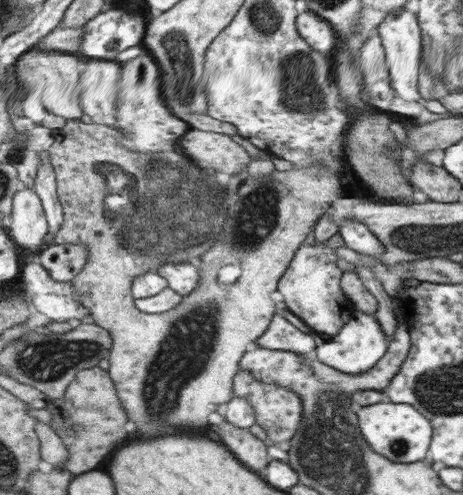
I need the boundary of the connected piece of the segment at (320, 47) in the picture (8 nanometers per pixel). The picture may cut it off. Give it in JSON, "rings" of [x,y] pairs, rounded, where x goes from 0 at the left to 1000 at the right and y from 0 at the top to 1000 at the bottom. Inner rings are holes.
{"rings":[[[652,24],[639,30],[639,57],[646,71],[685,105],[711,109],[711,101],[724,89],[719,57],[702,44],[702,38],[685,36],[676,28]]]}

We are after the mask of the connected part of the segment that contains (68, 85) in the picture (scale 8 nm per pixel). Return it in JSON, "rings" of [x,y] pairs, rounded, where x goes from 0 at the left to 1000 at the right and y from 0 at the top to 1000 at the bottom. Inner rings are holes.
{"rings":[[[110,101],[56,103],[30,127],[35,162],[56,178],[58,186],[43,204],[48,232],[76,248],[86,248],[93,226],[132,234],[140,240],[171,240],[177,232],[171,216],[171,149],[177,143],[177,119],[164,109],[136,107]]]}

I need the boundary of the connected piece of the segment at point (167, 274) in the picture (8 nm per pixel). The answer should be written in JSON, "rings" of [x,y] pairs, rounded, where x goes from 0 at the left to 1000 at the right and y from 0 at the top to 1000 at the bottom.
{"rings":[[[421,531],[352,533],[337,539],[337,554],[361,566],[361,580],[378,596],[400,600],[408,596],[430,574],[434,556]]]}

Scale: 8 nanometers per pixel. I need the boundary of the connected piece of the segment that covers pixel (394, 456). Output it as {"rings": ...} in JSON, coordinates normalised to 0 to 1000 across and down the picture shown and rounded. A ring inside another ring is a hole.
{"rings":[[[844,812],[810,814],[778,822],[769,836],[778,877],[788,881],[788,893],[806,905],[806,913],[866,937],[901,933],[918,923],[935,869],[927,848],[909,832],[901,832],[892,820]]]}

